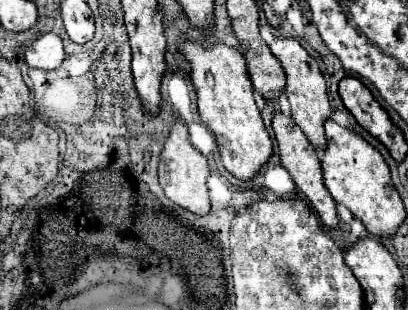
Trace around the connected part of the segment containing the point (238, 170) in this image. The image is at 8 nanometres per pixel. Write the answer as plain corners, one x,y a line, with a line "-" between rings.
192,38
182,40
178,50
190,64
190,80
198,92
200,120
214,132
226,170
240,180
254,178
264,160
272,156
272,144
252,96
252,82
242,52
226,44
196,44

